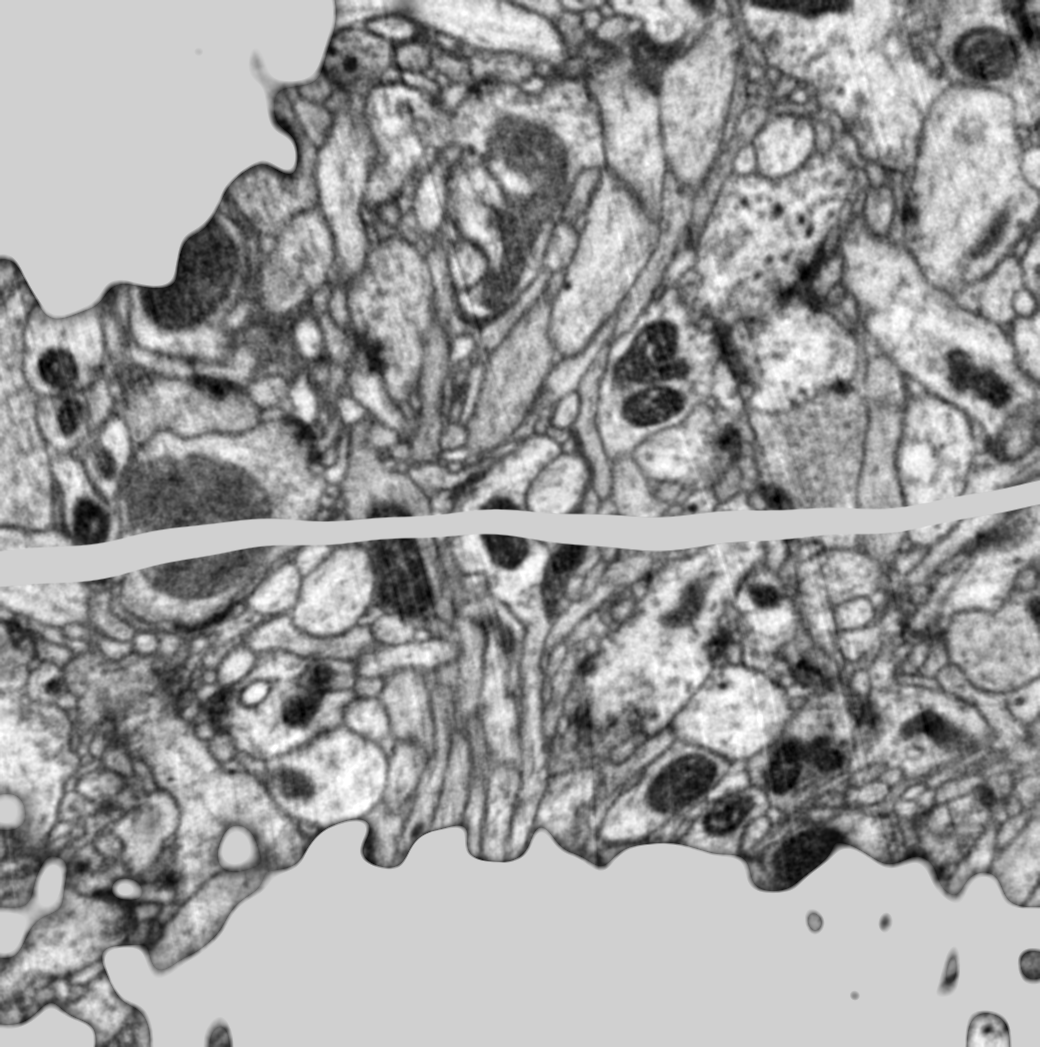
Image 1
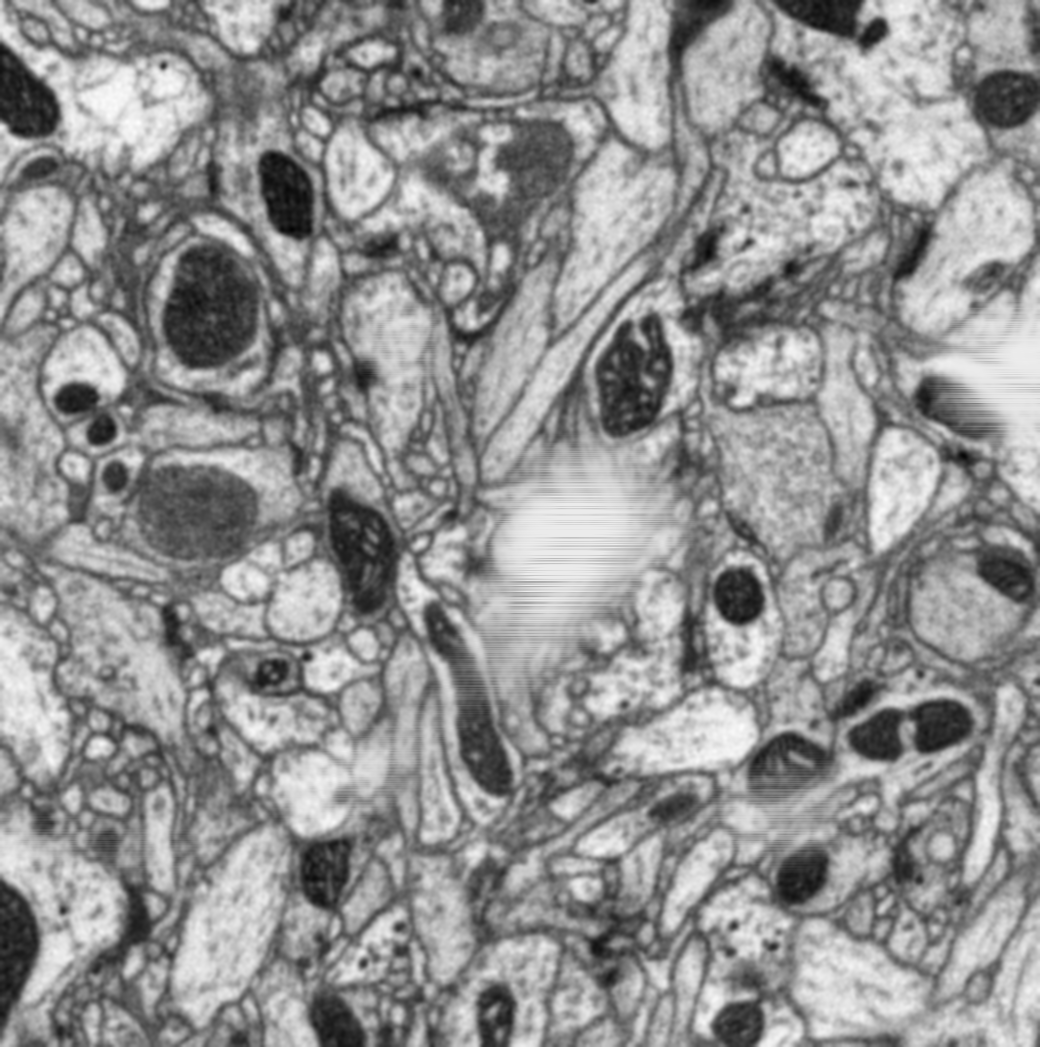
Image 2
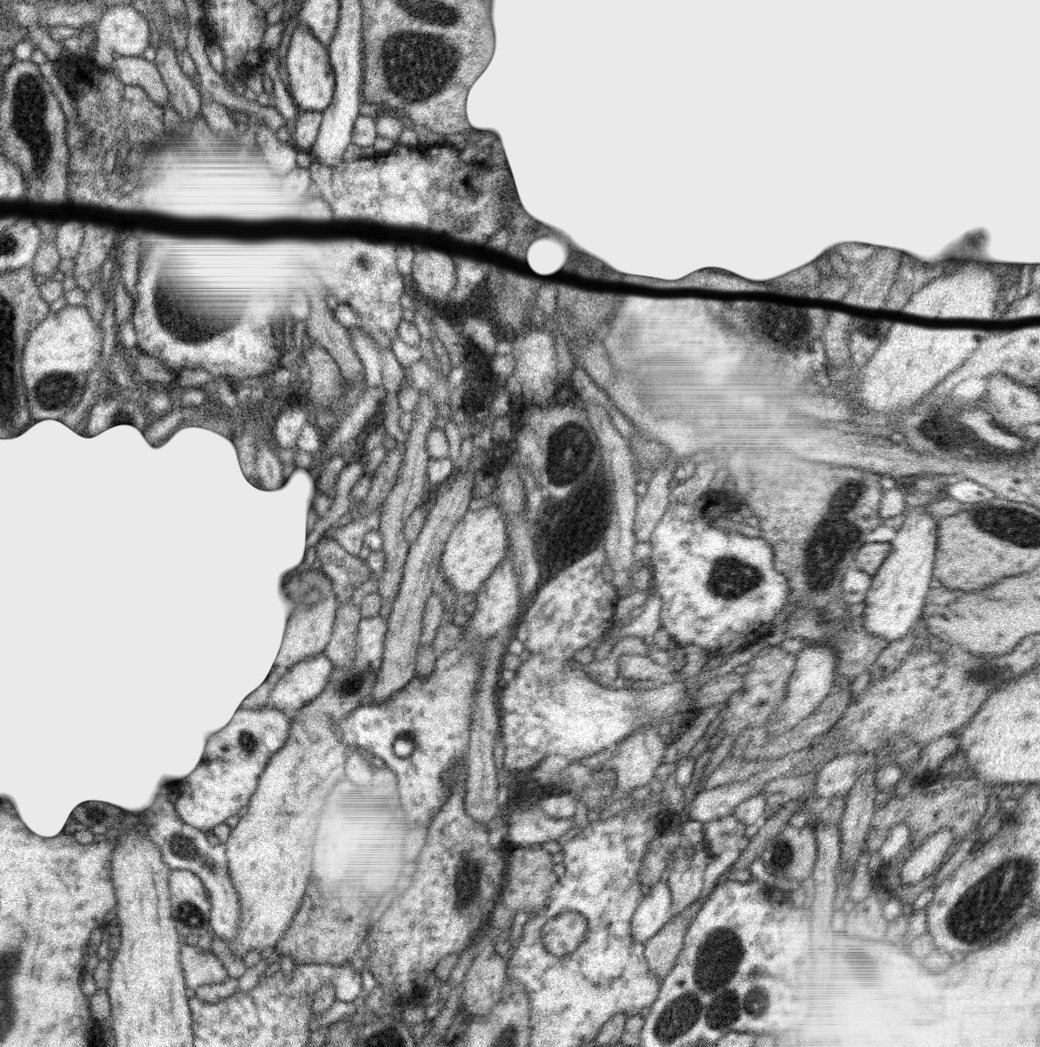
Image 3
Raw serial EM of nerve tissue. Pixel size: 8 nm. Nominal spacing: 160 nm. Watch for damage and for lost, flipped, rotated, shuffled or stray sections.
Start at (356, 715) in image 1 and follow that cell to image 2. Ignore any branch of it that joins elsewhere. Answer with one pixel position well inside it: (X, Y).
(337, 741)

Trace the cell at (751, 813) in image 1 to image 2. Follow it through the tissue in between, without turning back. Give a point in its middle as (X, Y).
(710, 858)

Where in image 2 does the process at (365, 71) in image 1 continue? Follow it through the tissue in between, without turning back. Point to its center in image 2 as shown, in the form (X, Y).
(338, 86)

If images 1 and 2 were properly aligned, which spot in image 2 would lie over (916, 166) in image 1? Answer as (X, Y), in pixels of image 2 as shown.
(934, 203)

